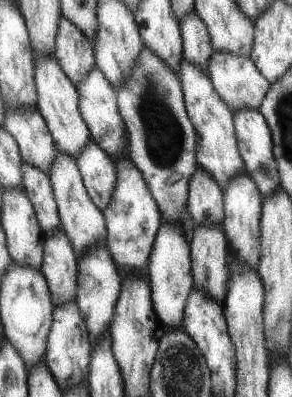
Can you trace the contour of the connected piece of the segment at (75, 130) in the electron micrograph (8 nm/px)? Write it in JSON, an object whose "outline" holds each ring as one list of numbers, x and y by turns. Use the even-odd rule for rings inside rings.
{"outline":[[54,56,33,58,33,66,38,114,46,122,46,128,54,141,55,149,76,160,76,157,84,150,84,146,87,145,91,137,78,110,78,94,76,94,75,86,69,78,66,78,66,74,60,68,60,64,54,60]]}

